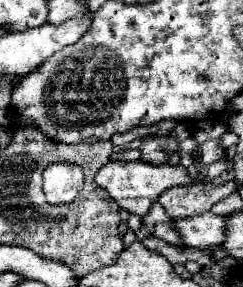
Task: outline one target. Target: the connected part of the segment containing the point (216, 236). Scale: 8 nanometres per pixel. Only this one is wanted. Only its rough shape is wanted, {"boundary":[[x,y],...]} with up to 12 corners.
{"boundary":[[205,212],[171,222],[185,246],[225,240],[223,216]]}

